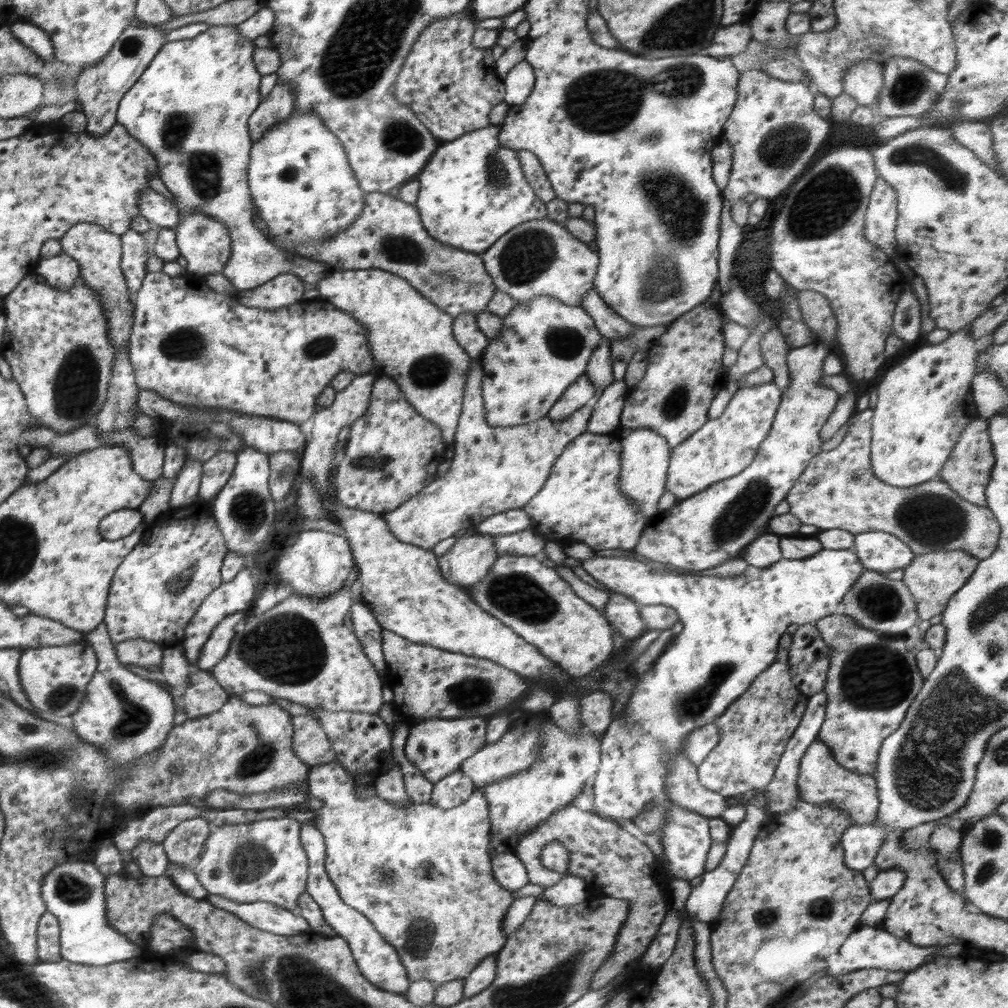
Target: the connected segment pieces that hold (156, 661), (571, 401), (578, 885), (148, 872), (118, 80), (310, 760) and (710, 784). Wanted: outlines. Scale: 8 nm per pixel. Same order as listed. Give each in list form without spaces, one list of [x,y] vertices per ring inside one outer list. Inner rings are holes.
[[[138,638],[136,640],[121,642],[115,645],[115,647],[118,661],[125,667],[128,667],[127,664],[133,664],[133,666],[144,669],[150,666],[158,668],[161,666],[164,648],[151,640]]]
[[[583,374],[568,386],[564,394],[561,394],[561,397],[550,407],[549,418],[551,420],[564,420],[584,406],[587,400],[595,398],[596,395],[593,382],[589,380],[587,374]]]
[[[567,874],[560,882],[538,895],[537,900],[545,898],[554,906],[574,906],[587,898],[588,888],[586,881],[581,876]]]
[[[143,840],[138,842],[131,851],[132,860],[144,877],[159,877],[164,875],[169,860],[162,844]]]
[[[154,25],[128,26],[111,52],[102,61],[85,66],[76,84],[77,103],[87,118],[88,135],[104,136],[118,121],[118,110],[123,98],[147,71],[147,66],[165,45],[166,32]]]
[[[311,716],[291,717],[294,752],[309,768],[335,760],[330,739],[318,718]]]
[[[778,646],[776,660],[753,680],[754,682],[748,690],[732,702],[724,714],[715,720],[720,729],[720,740],[712,752],[697,766],[699,781],[708,790],[718,792],[724,797],[733,796],[733,794],[742,794],[748,790],[754,790],[754,788],[763,790],[772,780],[788,739],[800,724],[810,699],[792,685],[786,652],[788,652],[786,648]]]

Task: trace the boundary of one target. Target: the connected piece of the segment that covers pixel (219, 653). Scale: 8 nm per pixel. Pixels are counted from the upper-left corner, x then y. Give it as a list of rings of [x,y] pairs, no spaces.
[[[249,610],[226,616],[222,619],[214,631],[210,633],[208,640],[204,643],[200,651],[197,666],[201,670],[214,669],[224,657],[227,656],[228,649],[231,646],[231,640],[235,636],[234,627],[238,622],[245,619]]]

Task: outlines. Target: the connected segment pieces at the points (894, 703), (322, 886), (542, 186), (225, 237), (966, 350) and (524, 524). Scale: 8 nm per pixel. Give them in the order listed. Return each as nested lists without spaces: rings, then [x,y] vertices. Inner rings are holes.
[[[841,611],[818,620],[815,626],[823,641],[832,650],[823,690],[828,697],[825,704],[825,719],[817,738],[826,743],[840,766],[860,774],[873,775],[876,772],[881,744],[900,726],[908,707],[922,689],[925,678],[920,674],[915,656],[905,647],[902,636],[886,636],[864,629]]]
[[[300,822],[301,843],[308,859],[308,876],[305,890],[320,905],[323,918],[333,928],[338,937],[342,937],[351,948],[354,960],[364,978],[382,990],[404,994],[411,982],[408,980],[406,969],[401,963],[397,950],[383,939],[375,926],[358,910],[344,904],[334,883],[325,871],[325,844],[323,835],[310,822]]]
[[[515,150],[515,155],[523,170],[523,175],[526,177],[528,184],[534,189],[535,195],[543,200],[542,202],[545,204],[552,202],[551,200],[556,197],[556,193],[553,191],[536,155],[526,150]]]
[[[196,214],[182,219],[176,226],[176,246],[180,256],[186,258],[189,273],[205,276],[218,273],[224,268],[231,253],[231,240],[227,226],[207,215]]]
[[[973,321],[970,322],[970,324],[966,324],[966,326],[963,329],[957,330],[955,333],[949,333],[949,337],[945,338],[940,344],[928,344],[926,346],[920,346],[917,350],[914,350],[912,354],[904,357],[900,363],[896,363],[893,367],[890,367],[888,371],[886,371],[886,374],[882,378],[882,381],[880,381],[880,384],[878,384],[878,400],[876,400],[877,404],[876,407],[873,409],[873,417],[872,417],[872,436],[871,436],[871,465],[870,470],[876,475],[876,478],[879,478],[882,482],[885,482],[886,484],[897,486],[898,488],[908,488],[911,486],[916,486],[919,484],[922,484],[923,482],[931,481],[932,479],[936,479],[939,476],[939,472],[944,468],[944,463],[948,460],[948,457],[950,456],[950,453],[952,452],[952,449],[956,446],[956,443],[958,442],[958,439],[960,438],[960,435],[962,434],[962,431],[964,430],[965,426],[968,426],[968,423],[973,419],[979,416],[977,411],[976,403],[973,399],[973,389],[972,381],[974,378],[974,375],[977,373],[977,356],[978,356],[978,348],[976,348],[976,341],[971,337],[971,326],[973,325]]]
[[[510,509],[486,518],[475,530],[480,535],[511,535],[532,528],[532,524],[524,509]]]

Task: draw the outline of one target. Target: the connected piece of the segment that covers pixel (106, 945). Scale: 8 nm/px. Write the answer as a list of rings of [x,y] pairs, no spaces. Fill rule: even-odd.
[[[70,861],[58,865],[42,882],[42,894],[47,912],[56,915],[62,928],[62,958],[68,962],[104,966],[112,962],[139,957],[147,948],[131,941],[123,931],[116,929],[108,915],[106,897],[107,876],[98,871],[91,861]]]

